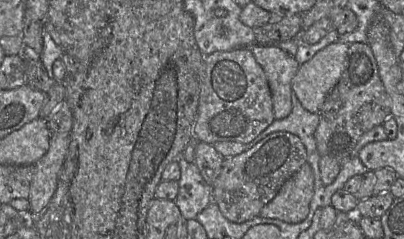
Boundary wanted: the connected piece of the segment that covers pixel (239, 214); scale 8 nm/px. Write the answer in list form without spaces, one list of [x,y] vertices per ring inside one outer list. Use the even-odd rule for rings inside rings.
[[[286,131],[270,133],[239,155],[225,157],[221,172],[212,187],[212,201],[227,220],[233,223],[249,221],[260,216],[262,208],[306,162],[307,151],[298,136]]]

